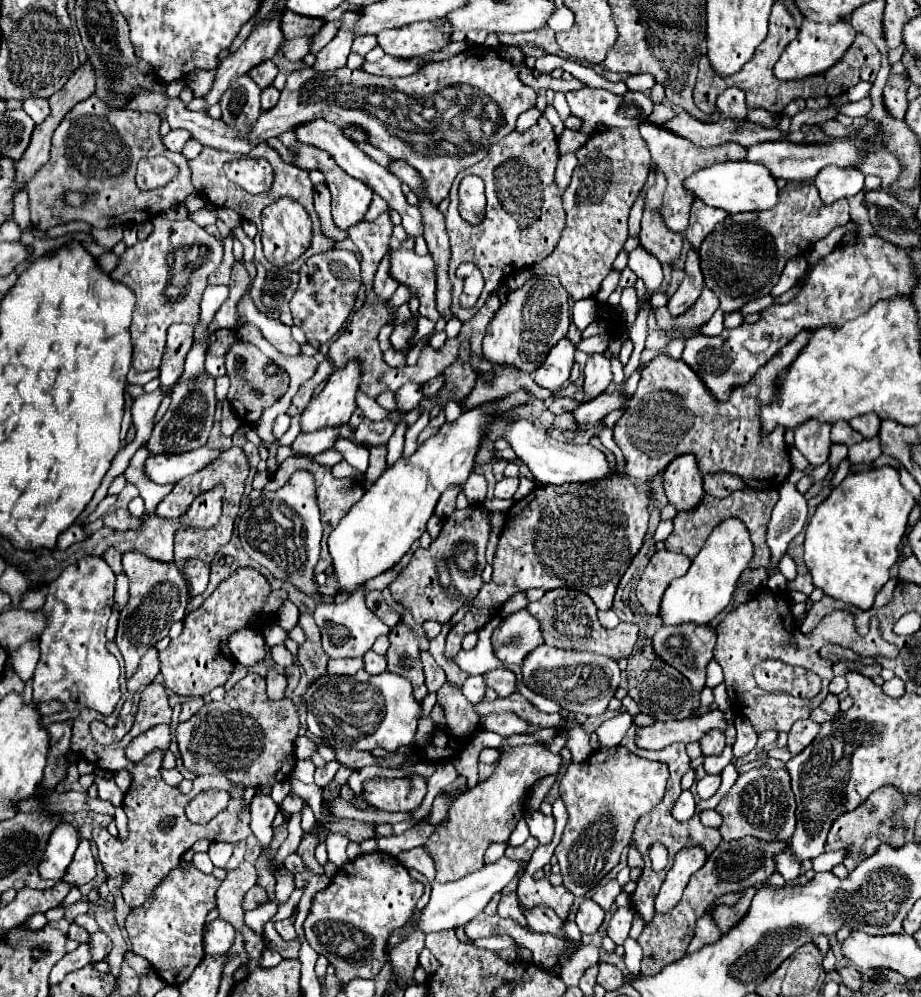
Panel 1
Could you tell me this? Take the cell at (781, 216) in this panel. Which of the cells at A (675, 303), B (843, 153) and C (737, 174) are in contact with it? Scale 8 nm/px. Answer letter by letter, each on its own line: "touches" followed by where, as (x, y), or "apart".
A: touches (700, 266)
B: touches (800, 182)
C: touches (758, 210)

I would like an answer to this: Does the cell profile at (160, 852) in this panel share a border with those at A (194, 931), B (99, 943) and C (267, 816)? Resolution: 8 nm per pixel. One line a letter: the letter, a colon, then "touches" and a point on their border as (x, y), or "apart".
A: touches (155, 888)
B: apart
C: touches (249, 821)

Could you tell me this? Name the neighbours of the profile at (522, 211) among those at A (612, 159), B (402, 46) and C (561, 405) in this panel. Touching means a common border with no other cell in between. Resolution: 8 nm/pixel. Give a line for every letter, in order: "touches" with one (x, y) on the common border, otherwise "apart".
A: touches (560, 235)
B: apart
C: apart

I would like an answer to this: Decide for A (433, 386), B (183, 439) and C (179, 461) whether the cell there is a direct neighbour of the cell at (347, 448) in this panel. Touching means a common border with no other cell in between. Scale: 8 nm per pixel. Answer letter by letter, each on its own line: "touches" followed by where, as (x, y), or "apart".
A: apart
B: apart
C: apart

